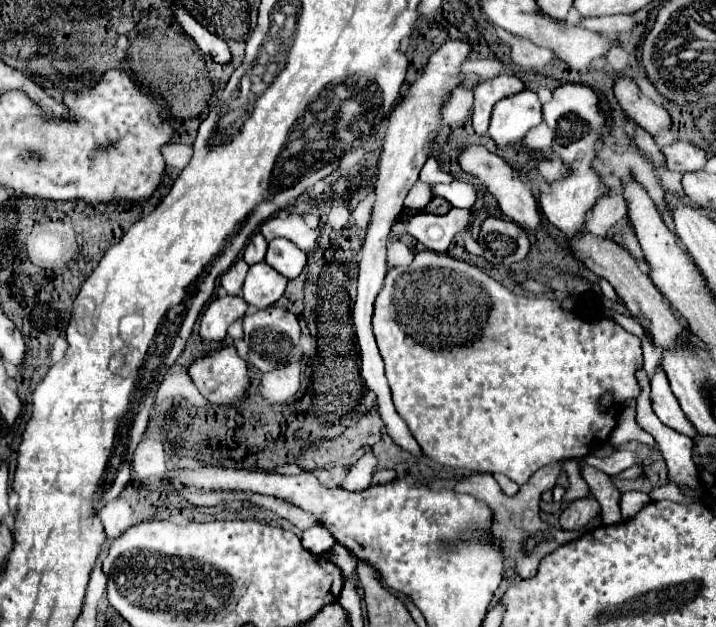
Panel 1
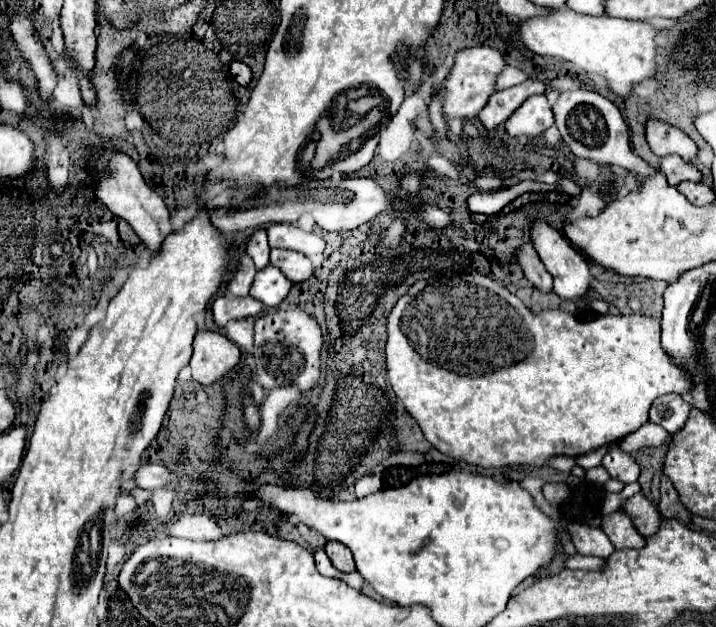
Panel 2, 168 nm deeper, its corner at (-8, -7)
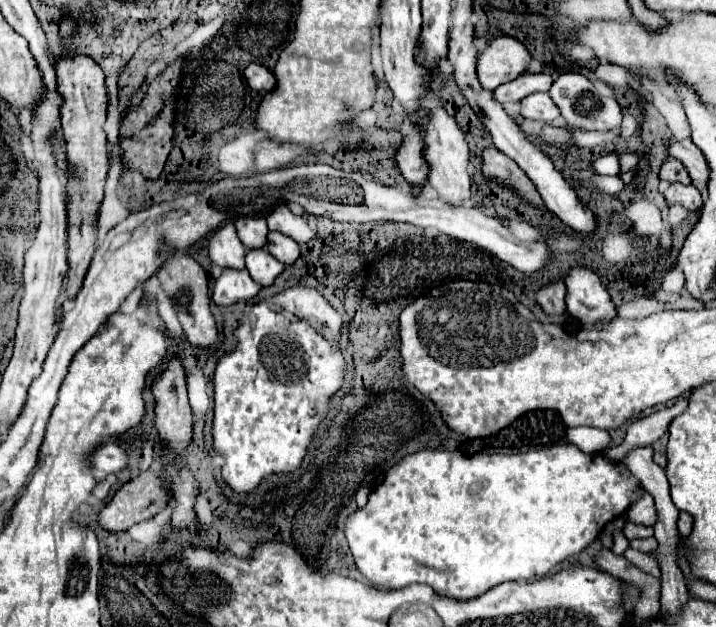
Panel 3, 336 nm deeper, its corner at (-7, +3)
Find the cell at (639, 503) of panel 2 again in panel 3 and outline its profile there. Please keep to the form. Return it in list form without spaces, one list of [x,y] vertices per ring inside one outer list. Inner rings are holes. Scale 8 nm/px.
[[[626,522],[626,528],[624,528],[624,536],[628,540],[634,540],[634,538],[646,538],[646,536],[652,536],[654,530],[650,526],[638,526],[638,524],[632,524],[632,522]]]

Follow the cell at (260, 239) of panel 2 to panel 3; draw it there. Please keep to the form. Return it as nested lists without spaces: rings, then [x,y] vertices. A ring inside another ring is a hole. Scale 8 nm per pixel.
[[[246,216],[246,218],[236,218],[236,230],[238,238],[246,248],[262,248],[266,244],[266,218],[262,216]]]

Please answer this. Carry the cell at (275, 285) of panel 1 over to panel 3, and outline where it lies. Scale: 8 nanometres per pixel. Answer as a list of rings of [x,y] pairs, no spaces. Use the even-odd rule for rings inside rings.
[[[254,248],[246,252],[246,270],[250,272],[252,280],[260,286],[270,286],[274,278],[284,270],[284,264],[278,262],[268,250]]]

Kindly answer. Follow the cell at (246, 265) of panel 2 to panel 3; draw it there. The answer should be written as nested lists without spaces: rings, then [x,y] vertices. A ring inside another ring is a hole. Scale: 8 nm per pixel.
[[[226,222],[214,232],[208,244],[208,252],[210,260],[216,262],[220,268],[236,268],[236,270],[244,268],[246,248],[236,234],[234,222]]]

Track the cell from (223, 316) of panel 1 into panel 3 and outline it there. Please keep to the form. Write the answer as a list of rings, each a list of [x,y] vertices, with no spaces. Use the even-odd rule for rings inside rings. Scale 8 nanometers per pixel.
[[[222,270],[222,274],[216,278],[212,300],[218,306],[230,306],[240,300],[248,300],[256,296],[260,290],[260,284],[256,284],[246,270]]]

